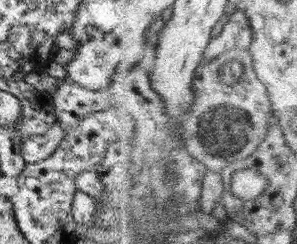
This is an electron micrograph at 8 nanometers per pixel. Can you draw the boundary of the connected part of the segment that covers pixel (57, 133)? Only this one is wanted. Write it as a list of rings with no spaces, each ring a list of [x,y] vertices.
[[[53,124],[47,132],[39,136],[26,136],[20,142],[20,155],[26,163],[43,160],[51,156],[63,135],[63,129],[58,124]]]

